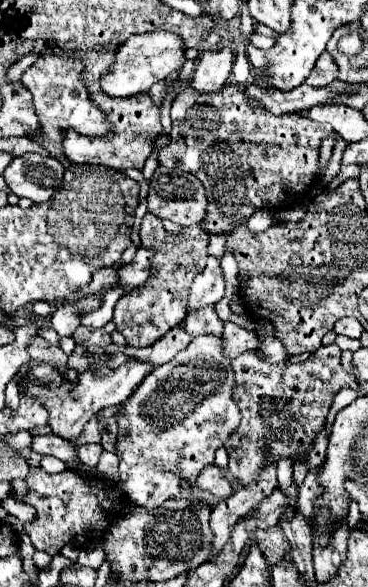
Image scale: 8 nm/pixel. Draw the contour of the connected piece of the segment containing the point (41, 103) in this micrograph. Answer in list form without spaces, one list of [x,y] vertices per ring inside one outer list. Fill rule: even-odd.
[[[39,55],[37,63],[27,67],[23,73],[23,85],[33,95],[33,107],[39,119],[39,129],[27,137],[33,143],[39,143],[45,151],[49,151],[51,157],[59,161],[67,159],[63,151],[63,139],[69,129],[77,131],[79,135],[87,135],[87,137],[89,135],[105,137],[113,127],[109,115],[103,113],[89,97],[89,91],[83,81],[83,69],[85,69],[85,63],[77,57]]]

